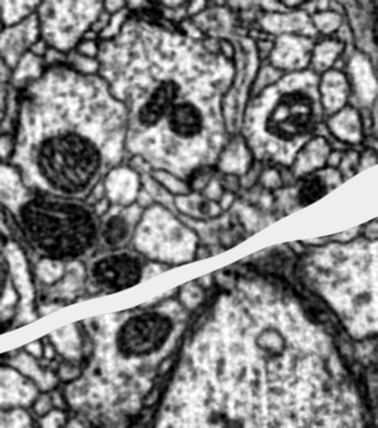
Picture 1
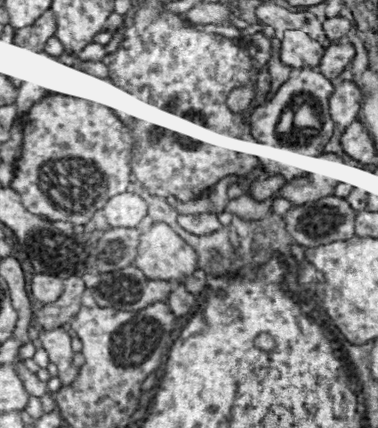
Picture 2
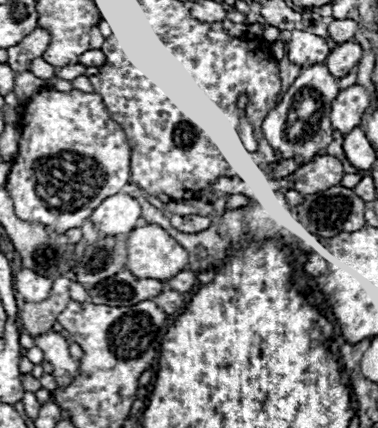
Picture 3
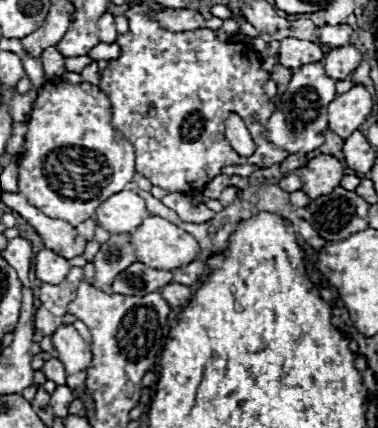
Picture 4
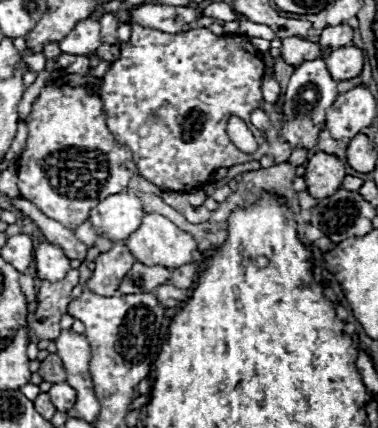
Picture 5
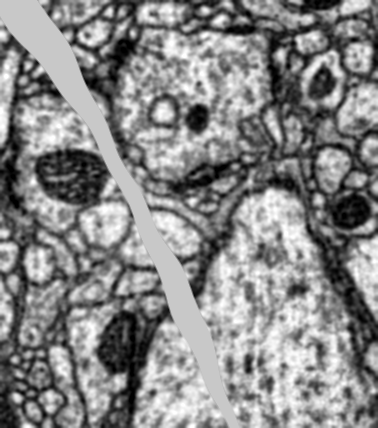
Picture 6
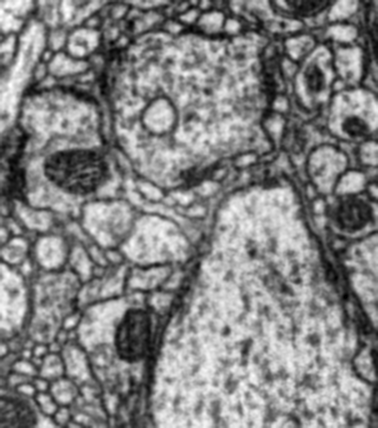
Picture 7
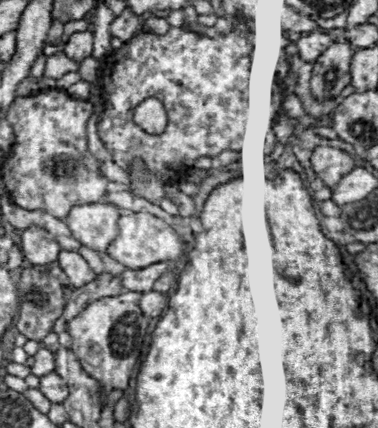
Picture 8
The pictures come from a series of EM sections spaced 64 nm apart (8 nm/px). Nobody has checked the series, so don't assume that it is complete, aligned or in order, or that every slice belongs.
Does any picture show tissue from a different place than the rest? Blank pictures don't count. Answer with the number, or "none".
none

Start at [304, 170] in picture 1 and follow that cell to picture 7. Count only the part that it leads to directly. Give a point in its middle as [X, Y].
[326, 164]

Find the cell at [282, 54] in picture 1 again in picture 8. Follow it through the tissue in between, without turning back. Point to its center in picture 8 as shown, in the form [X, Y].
[311, 46]

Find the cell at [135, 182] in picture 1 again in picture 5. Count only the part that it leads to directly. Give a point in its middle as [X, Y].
[119, 215]

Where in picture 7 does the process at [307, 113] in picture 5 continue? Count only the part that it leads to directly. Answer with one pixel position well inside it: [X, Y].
[312, 85]

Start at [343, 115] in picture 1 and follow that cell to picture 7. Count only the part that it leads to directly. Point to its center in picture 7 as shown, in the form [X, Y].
[370, 153]

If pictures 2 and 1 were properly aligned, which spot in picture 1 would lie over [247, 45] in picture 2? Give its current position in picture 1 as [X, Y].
[239, 51]

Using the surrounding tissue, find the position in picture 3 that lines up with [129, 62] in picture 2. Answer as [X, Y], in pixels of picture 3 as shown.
[116, 79]

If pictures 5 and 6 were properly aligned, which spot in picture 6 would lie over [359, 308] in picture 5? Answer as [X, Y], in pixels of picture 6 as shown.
[366, 304]

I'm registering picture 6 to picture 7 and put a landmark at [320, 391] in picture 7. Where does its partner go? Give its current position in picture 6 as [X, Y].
[329, 386]

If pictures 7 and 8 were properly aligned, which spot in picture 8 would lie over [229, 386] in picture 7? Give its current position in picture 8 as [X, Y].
[221, 385]

